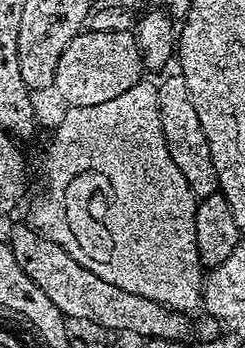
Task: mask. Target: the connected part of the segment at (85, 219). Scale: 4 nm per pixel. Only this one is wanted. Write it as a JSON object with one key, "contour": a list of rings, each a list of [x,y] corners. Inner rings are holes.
{"contour":[[[139,81],[128,89],[128,93],[120,93],[120,97],[112,97],[112,101],[104,101],[104,105],[88,105],[87,107],[71,107],[66,116],[58,123],[54,131],[54,140],[50,143],[50,160],[46,163],[46,192],[34,203],[33,226],[48,236],[53,243],[60,245],[84,269],[96,273],[96,277],[104,277],[108,285],[116,285],[124,289],[124,293],[136,293],[136,297],[146,297],[148,301],[162,303],[174,311],[194,313],[199,310],[204,282],[204,268],[196,249],[196,209],[198,200],[194,198],[192,189],[188,189],[188,181],[180,169],[176,169],[176,161],[168,153],[168,145],[164,145],[164,129],[160,129],[160,105],[158,89],[152,82]]]}

